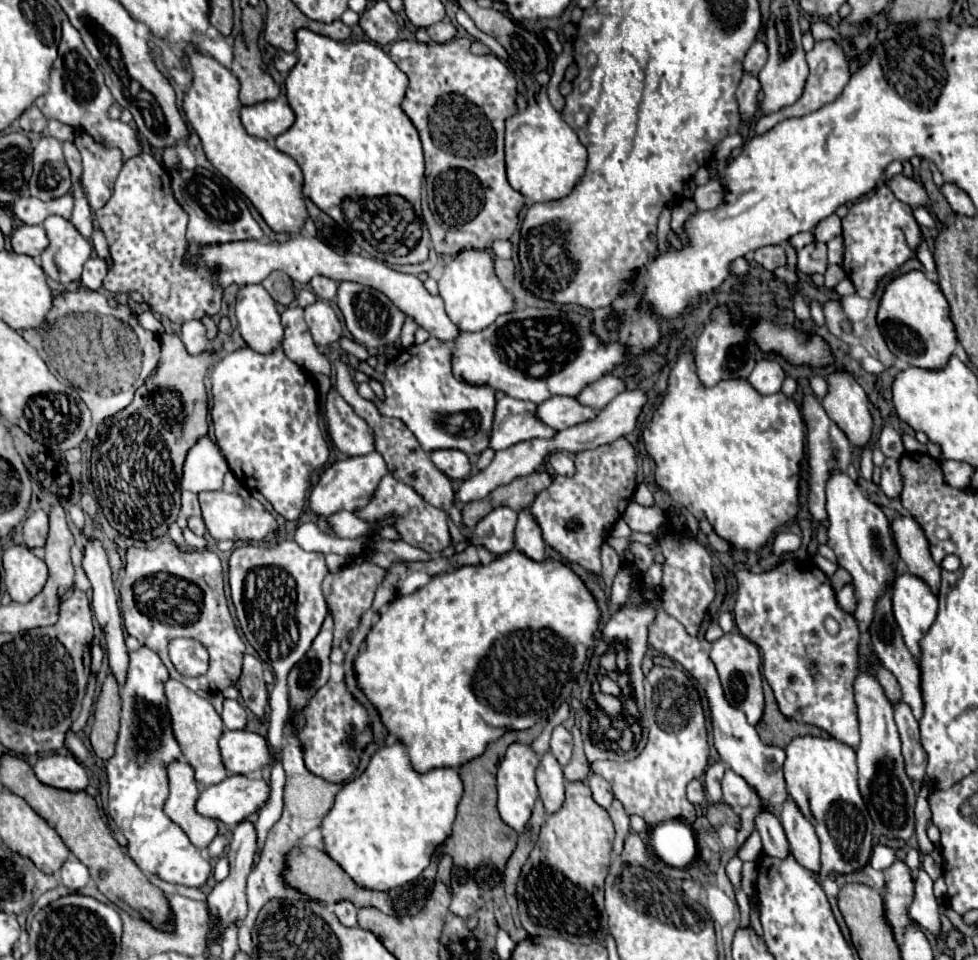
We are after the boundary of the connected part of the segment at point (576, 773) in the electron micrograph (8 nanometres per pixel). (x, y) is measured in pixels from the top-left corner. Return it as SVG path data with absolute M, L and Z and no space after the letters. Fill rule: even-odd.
M576 727L572 729L572 735L574 735L574 755L570 763L564 767L564 777L566 781L584 781L590 773L590 763L586 761L586 755L582 751L582 737Z

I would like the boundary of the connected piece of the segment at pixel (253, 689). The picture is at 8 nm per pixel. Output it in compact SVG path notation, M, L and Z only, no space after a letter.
M252 655L244 657L244 667L238 681L238 689L246 707L262 721L268 707L268 689L262 677L262 663Z

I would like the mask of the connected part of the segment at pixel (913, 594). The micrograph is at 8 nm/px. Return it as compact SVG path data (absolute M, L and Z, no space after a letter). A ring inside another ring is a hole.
M902 573L894 585L894 617L900 625L904 643L914 657L920 655L918 641L930 629L936 619L938 597L932 593L928 583L912 573Z

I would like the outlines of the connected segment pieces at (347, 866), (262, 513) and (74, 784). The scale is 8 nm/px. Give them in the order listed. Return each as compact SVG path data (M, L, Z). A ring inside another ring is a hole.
M396 741L374 753L366 771L354 781L346 783L336 795L332 811L322 823L322 835L326 843L326 853L340 861L340 867L366 889L388 891L416 879L430 863L432 853L450 837L450 827L456 817L456 807L462 799L462 781L456 769L438 767L428 773L418 773L412 767L406 745Z
M210 491L210 493L200 493L198 499L200 499L202 519L206 523L206 529L216 541L226 541L226 539L264 541L268 535L278 531L276 519L252 495L242 497L242 495L230 495L224 491Z
M72 755L40 757L34 765L34 773L40 783L64 791L84 791L88 785L86 769Z

